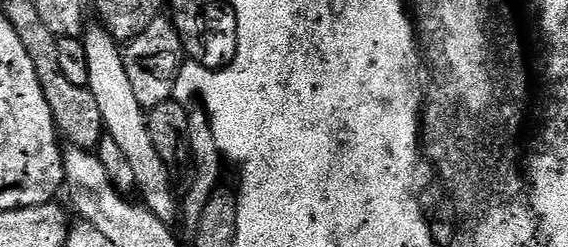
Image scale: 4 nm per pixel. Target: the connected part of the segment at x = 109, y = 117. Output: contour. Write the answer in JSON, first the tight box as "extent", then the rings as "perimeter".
{"extent":[81,26,180,225],"perimeter":[[[90,26],[85,29],[81,42],[88,62],[86,87],[89,88],[92,98],[96,98],[96,106],[100,106],[105,135],[110,136],[112,142],[117,142],[121,152],[128,157],[136,178],[137,195],[142,195],[139,196],[141,203],[145,204],[152,214],[156,214],[160,222],[173,225],[180,216],[180,200],[177,195],[174,197],[174,188],[170,185],[167,157],[160,155],[156,146],[152,146],[152,134],[148,134],[146,125],[148,112],[140,106],[140,102],[136,102],[136,93],[128,83],[128,70],[124,70],[123,49],[119,41],[105,28]]]}

